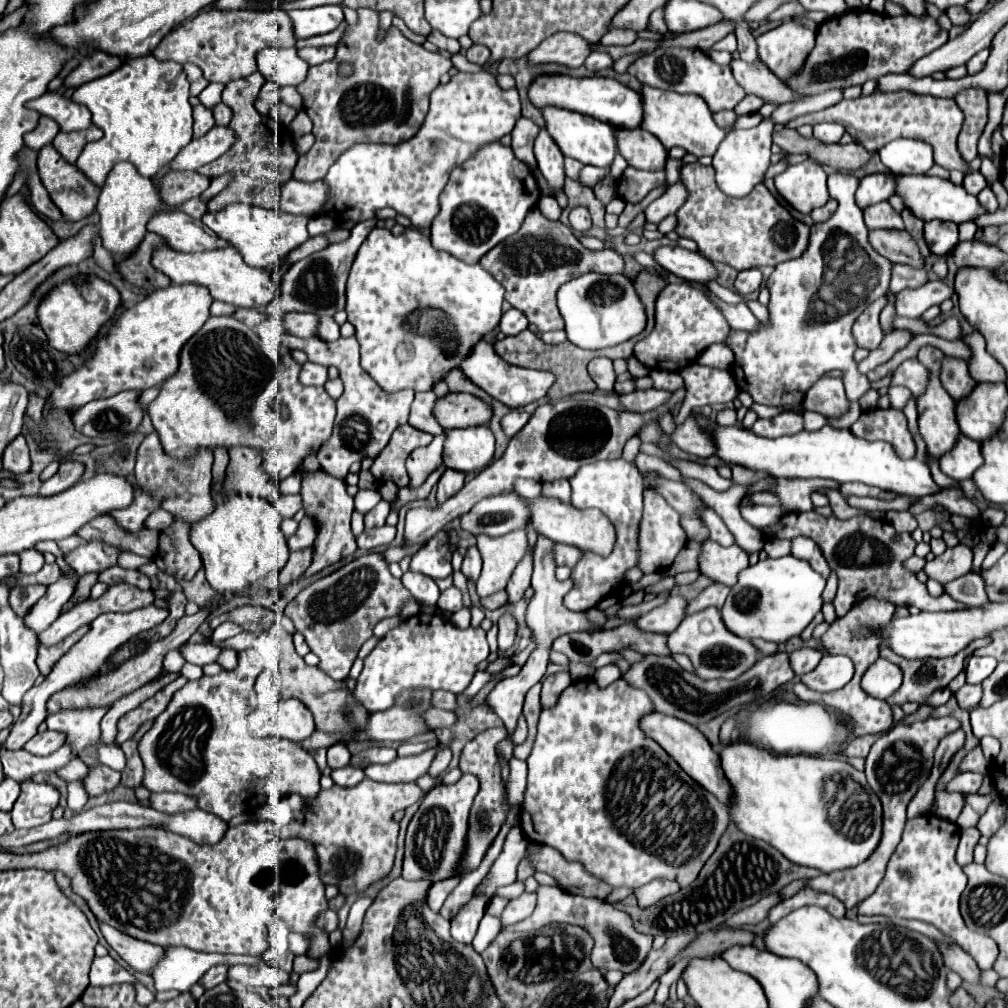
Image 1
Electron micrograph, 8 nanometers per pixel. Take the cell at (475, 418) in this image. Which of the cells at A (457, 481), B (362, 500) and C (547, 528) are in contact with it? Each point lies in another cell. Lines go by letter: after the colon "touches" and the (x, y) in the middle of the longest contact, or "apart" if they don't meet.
A: apart
B: apart
C: apart

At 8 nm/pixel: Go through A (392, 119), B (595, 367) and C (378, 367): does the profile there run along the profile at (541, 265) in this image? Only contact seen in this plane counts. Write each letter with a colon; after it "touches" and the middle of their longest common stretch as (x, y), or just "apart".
A: apart
B: apart
C: touches (494, 278)

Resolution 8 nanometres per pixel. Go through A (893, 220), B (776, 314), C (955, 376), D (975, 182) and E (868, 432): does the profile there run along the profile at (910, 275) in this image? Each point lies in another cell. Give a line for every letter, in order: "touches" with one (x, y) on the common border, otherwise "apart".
A: apart
B: touches (890, 277)
C: apart
D: apart
E: apart

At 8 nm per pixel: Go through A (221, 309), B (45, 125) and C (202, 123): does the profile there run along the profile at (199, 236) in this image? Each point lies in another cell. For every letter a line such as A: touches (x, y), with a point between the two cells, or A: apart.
A: apart
B: apart
C: apart

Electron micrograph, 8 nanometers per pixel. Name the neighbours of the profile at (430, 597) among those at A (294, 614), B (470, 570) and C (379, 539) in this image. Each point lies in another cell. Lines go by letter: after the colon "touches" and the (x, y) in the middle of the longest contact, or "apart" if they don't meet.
A: touches (409, 591)
B: apart
C: apart

